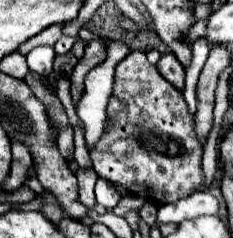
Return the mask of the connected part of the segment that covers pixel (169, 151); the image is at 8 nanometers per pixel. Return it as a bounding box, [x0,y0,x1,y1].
[89,51,203,203]

